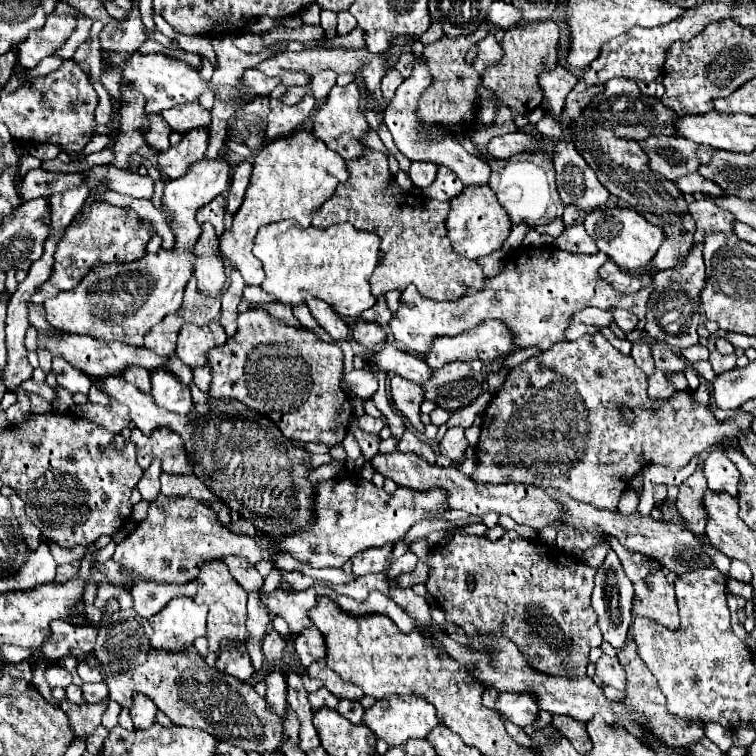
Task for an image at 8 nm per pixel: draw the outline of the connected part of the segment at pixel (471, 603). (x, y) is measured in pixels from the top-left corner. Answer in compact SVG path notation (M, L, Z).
M504 532L502 538L494 541L474 534L456 534L450 540L452 542L448 542L444 548L432 552L428 560L430 576L426 588L430 586L428 592L436 596L436 602L440 602L446 622L460 626L466 636L470 636L470 648L474 652L488 650L483 642L474 640L472 636L500 634L512 640L532 668L544 674L568 678L586 676L588 652L602 644L602 634L596 626L596 614L590 604L596 570L572 554L562 550L554 552L532 540L520 538L516 532Z

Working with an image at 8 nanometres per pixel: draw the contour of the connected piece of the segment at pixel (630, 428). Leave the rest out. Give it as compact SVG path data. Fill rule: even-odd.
M586 334L574 342L560 342L554 344L550 350L542 352L536 358L528 358L526 362L518 364L506 378L506 382L502 384L502 388L492 396L486 412L482 414L482 440L476 446L476 472L472 474L472 480L478 484L508 484L508 482L524 482L524 484L532 484L532 486L548 486L548 488L556 488L560 492L566 492L568 496L572 496L578 502L586 502L592 504L594 508L608 508L608 510L616 510L618 500L622 496L622 490L626 490L632 482L632 478L650 464L662 464L666 468L672 470L682 470L694 456L700 456L702 452L706 452L708 448L724 442L726 438L738 438L740 430L750 430L752 418L748 414L736 414L736 418L728 420L728 422L716 422L712 410L704 404L696 404L694 402L694 392L692 390L676 390L670 398L664 400L654 400L648 396L648 380L646 374L636 366L632 356L624 356L620 354L602 334ZM628 406L630 410L634 410L634 422L624 422L620 408ZM550 428L570 428L566 430L566 434L550 430Z

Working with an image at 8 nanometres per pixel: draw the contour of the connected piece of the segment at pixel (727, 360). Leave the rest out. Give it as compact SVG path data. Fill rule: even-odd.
M712 352L710 354L710 364L712 364L712 370L716 376L720 376L722 372L728 372L736 366L736 354L730 354L730 356L724 356L720 352Z

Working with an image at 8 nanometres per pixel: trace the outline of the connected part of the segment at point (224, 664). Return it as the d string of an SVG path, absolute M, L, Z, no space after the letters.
M226 646L222 648L220 652L220 658L216 662L216 668L224 674L230 674L238 680L250 680L254 670L252 670L252 664L250 664L250 656L244 648L236 648L236 650L228 650Z

